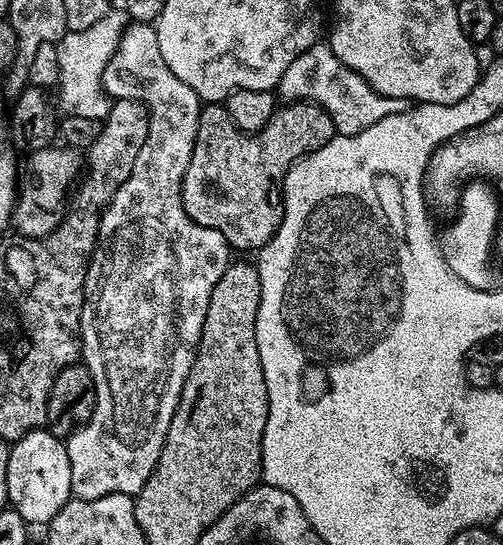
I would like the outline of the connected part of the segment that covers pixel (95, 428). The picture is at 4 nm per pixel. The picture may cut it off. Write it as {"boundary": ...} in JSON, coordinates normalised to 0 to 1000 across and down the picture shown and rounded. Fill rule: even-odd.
{"boundary":[[[262,40],[252,46],[239,72],[235,92],[219,106],[219,114],[207,130],[207,167],[217,178],[231,183],[278,183],[294,196],[296,239],[290,261],[278,272],[274,290],[266,297],[260,316],[243,334],[243,341],[223,360],[219,382],[231,389],[262,389],[262,398],[231,426],[231,442],[223,448],[223,486],[191,536],[191,550],[177,549],[169,556],[159,578],[159,629],[163,633],[163,661],[183,681],[183,692],[191,703],[191,743],[183,763],[165,772],[133,802],[135,839],[139,840],[139,870],[143,872],[143,906],[155,917],[185,917],[203,914],[211,906],[250,906],[268,912],[290,892],[314,840],[322,833],[322,818],[330,811],[330,796],[338,789],[338,774],[350,758],[350,747],[358,741],[358,725],[366,714],[370,694],[378,686],[382,668],[390,661],[390,640],[398,637],[398,615],[410,591],[410,569],[417,561],[417,547],[425,525],[433,525],[433,510],[453,494],[457,483],[457,450],[453,439],[429,418],[412,418],[400,411],[388,411],[366,383],[366,321],[370,308],[378,305],[378,290],[386,283],[390,248],[398,229],[398,202],[402,185],[338,121],[330,121],[330,106],[322,106],[322,92],[314,92],[314,62],[308,50],[294,40]]]}

